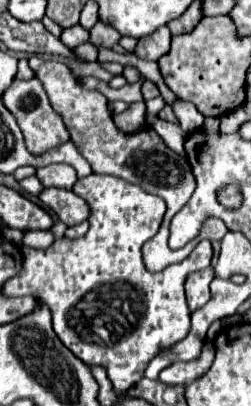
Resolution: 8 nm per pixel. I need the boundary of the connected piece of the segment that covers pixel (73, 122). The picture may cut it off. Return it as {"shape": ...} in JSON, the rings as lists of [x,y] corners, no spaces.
{"shape":[[[34,55],[34,57],[30,57],[30,67],[34,69],[36,77],[40,77],[40,81],[44,83],[52,107],[56,107],[56,111],[62,115],[62,119],[64,119],[64,123],[70,131],[70,139],[76,143],[78,151],[84,155],[84,159],[88,159],[88,163],[92,165],[92,169],[96,173],[122,177],[122,179],[132,181],[134,185],[140,185],[144,191],[148,191],[152,195],[158,195],[166,201],[168,211],[164,215],[164,223],[162,223],[160,231],[142,249],[144,263],[146,263],[148,271],[162,271],[166,265],[172,265],[174,261],[184,259],[184,253],[190,253],[194,249],[196,241],[204,241],[204,239],[220,241],[228,233],[226,225],[218,225],[218,223],[204,225],[198,239],[190,241],[182,249],[172,251],[168,247],[170,221],[188,203],[188,199],[192,197],[192,189],[196,189],[196,179],[194,179],[194,173],[192,173],[192,167],[190,167],[188,159],[174,153],[172,149],[168,149],[166,143],[158,137],[158,133],[154,129],[142,129],[138,133],[124,135],[112,123],[112,115],[106,109],[106,97],[100,91],[84,89],[78,83],[78,77],[70,71],[70,67],[66,63],[54,61],[54,59],[46,61],[46,59]]]}

